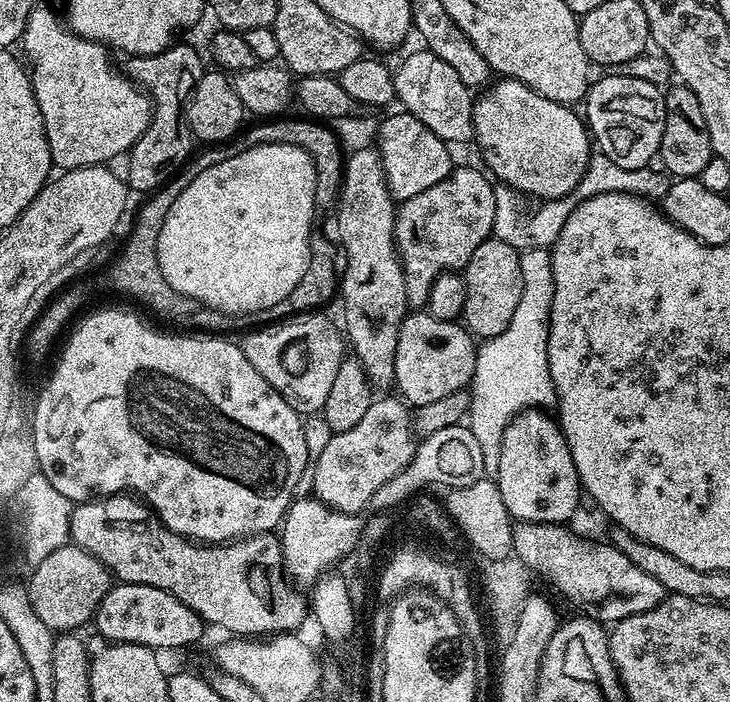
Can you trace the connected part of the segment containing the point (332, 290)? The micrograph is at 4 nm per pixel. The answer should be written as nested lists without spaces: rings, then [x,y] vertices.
[[[320,234],[313,235],[312,253],[310,262],[306,266],[306,274],[302,274],[298,286],[294,286],[294,290],[290,290],[290,294],[286,294],[282,302],[274,302],[274,306],[266,310],[257,310],[241,316],[231,312],[219,312],[204,304],[204,310],[196,312],[196,316],[186,322],[186,330],[191,330],[196,334],[232,334],[228,332],[236,331],[239,333],[241,329],[251,330],[275,325],[281,320],[287,320],[289,316],[295,316],[297,312],[315,312],[323,309],[325,307],[323,304],[330,303],[332,296],[334,300],[338,292],[338,252],[333,241],[329,237],[328,240]]]

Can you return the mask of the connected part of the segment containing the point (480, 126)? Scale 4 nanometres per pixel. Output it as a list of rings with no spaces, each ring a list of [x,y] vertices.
[[[507,78],[497,81],[496,85],[493,83],[485,87],[475,97],[473,106],[474,144],[480,147],[480,152],[488,163],[487,171],[501,185],[508,185],[521,194],[529,192],[532,196],[541,196],[540,200],[544,202],[569,195],[588,169],[588,157],[594,152],[594,144],[585,121],[581,117],[579,120],[569,105],[539,96],[533,88],[522,82]]]

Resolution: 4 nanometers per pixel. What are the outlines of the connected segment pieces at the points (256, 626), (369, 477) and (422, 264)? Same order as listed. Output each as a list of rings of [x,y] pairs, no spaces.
[[[93,498],[80,503],[77,503],[72,509],[72,517],[69,522],[69,537],[71,543],[80,547],[82,550],[88,552],[98,562],[105,565],[110,571],[111,575],[115,577],[119,583],[144,583],[146,586],[156,586],[159,590],[168,591],[174,598],[180,599],[183,603],[201,617],[205,625],[211,626],[216,623],[218,627],[225,628],[225,633],[235,634],[240,638],[252,638],[260,632],[263,628],[273,628],[271,631],[276,634],[292,634],[297,631],[296,627],[300,624],[300,603],[305,603],[306,596],[304,596],[286,579],[286,569],[284,567],[284,553],[280,551],[280,542],[275,535],[261,534],[259,536],[246,536],[239,540],[234,540],[226,544],[210,544],[207,545],[203,542],[188,540],[184,536],[178,535],[177,532],[171,532],[169,528],[165,528],[159,522],[144,520],[144,516],[140,512],[132,512],[132,508],[128,504],[112,504],[111,499],[108,498]]]
[[[392,396],[385,400],[373,399],[370,410],[366,410],[366,415],[355,426],[333,432],[326,448],[314,458],[310,468],[315,499],[340,512],[363,513],[363,508],[371,505],[375,491],[411,462],[418,440],[414,435],[410,408],[403,399]]]
[[[453,167],[442,182],[434,182],[430,190],[414,194],[414,198],[397,207],[396,253],[404,267],[409,309],[423,309],[430,298],[430,286],[434,286],[436,279],[444,272],[463,270],[470,262],[470,254],[493,235],[495,187],[481,172],[476,168]]]

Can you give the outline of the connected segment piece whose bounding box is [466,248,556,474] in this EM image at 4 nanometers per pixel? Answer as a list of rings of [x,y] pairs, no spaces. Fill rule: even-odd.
[[[526,248],[520,252],[522,262],[522,298],[518,298],[518,306],[514,309],[514,318],[510,318],[510,326],[502,330],[492,340],[483,341],[476,350],[476,369],[472,375],[470,391],[472,405],[468,411],[466,425],[478,438],[484,459],[484,471],[495,474],[498,470],[500,443],[504,437],[504,428],[520,412],[539,409],[541,406],[555,405],[556,391],[550,378],[550,362],[548,361],[548,319],[554,302],[554,270],[552,269],[552,253],[548,248]]]

